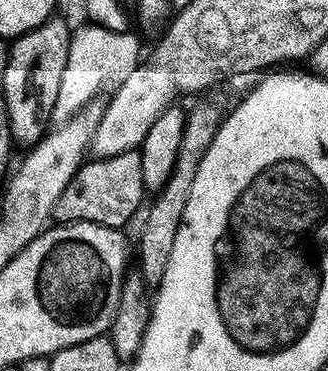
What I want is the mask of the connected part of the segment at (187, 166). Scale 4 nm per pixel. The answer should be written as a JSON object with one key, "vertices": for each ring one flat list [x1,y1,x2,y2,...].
{"vertices":[[199,97,195,104,192,105,191,111,186,112,187,120,183,126,183,136,181,137,181,145,177,149,177,161,173,165,173,173,169,177,167,184,160,189,154,196,155,199,146,208,147,220,143,223,143,228,139,231,139,264,137,270,143,277,143,281,148,288,158,288,159,283,163,279,165,273,165,265,169,265,169,253,173,253,173,241,177,241,177,229,183,223,183,213,185,211,185,201,189,201,189,189,193,189,193,177,197,177,197,169,201,165,201,161,205,157,205,153,209,149,209,145,213,141,213,137,219,131,219,124,225,118,225,110,223,111,223,103,219,99,203,99,207,97]]}

